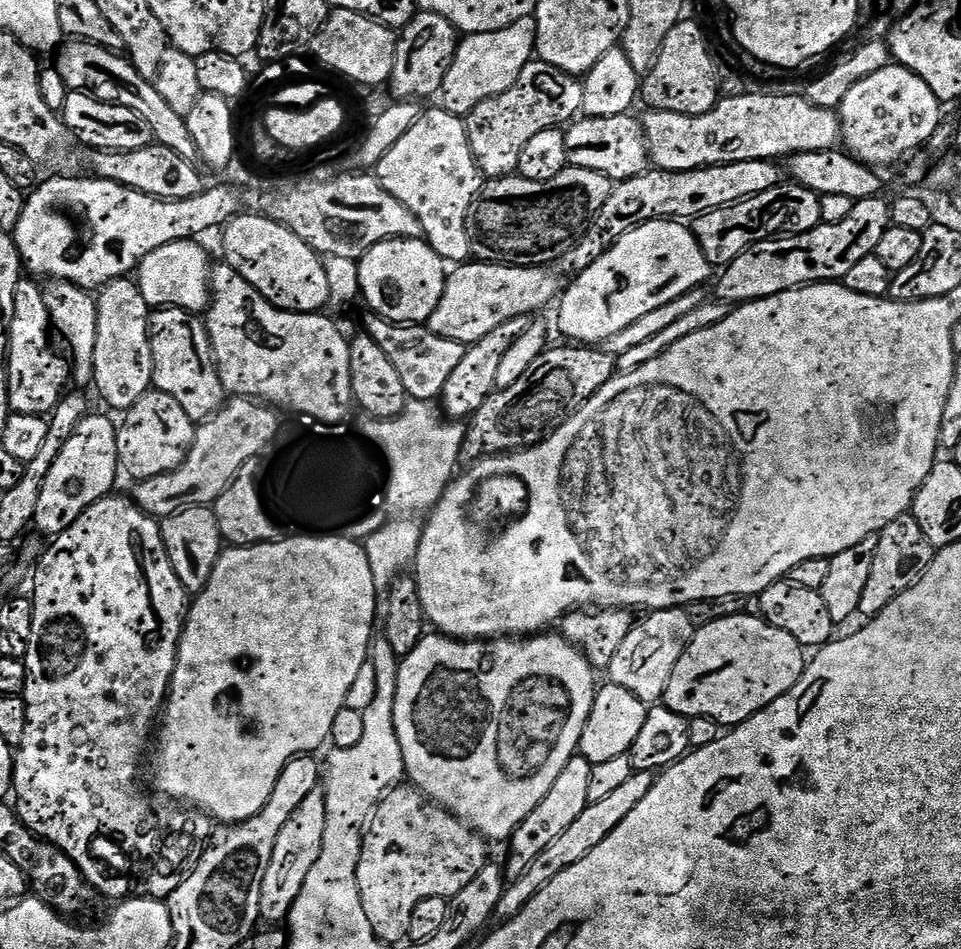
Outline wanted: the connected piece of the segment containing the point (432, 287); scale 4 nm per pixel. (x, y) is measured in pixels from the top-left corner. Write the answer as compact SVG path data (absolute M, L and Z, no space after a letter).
M393 238L378 242L359 261L360 296L371 311L397 326L424 324L434 314L448 280L446 262L428 245L428 241Z

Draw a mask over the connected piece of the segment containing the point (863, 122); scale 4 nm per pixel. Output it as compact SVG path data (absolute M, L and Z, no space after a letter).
M889 62L878 74L870 74L870 78L850 86L846 98L842 98L838 115L843 147L869 166L911 157L911 152L915 148L923 149L934 130L938 130L942 122L940 108L941 100L918 74Z

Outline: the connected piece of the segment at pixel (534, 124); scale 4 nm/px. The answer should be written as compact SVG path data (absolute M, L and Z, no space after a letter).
M533 58L522 70L522 74L518 74L518 82L513 88L474 106L474 110L464 121L470 138L470 150L474 150L474 158L481 173L488 178L516 176L520 171L522 150L541 130L560 128L575 121L581 115L583 93L583 83L577 77L558 70L558 66L550 66L538 58Z

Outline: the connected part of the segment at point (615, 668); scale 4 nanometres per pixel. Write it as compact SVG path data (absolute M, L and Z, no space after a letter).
M683 607L658 608L649 611L645 616L648 617L637 622L630 634L626 634L626 642L618 646L618 654L614 654L614 662L610 662L606 676L611 683L630 690L634 698L651 706L663 701L670 674L674 674L678 658L682 658L688 648L694 629Z

